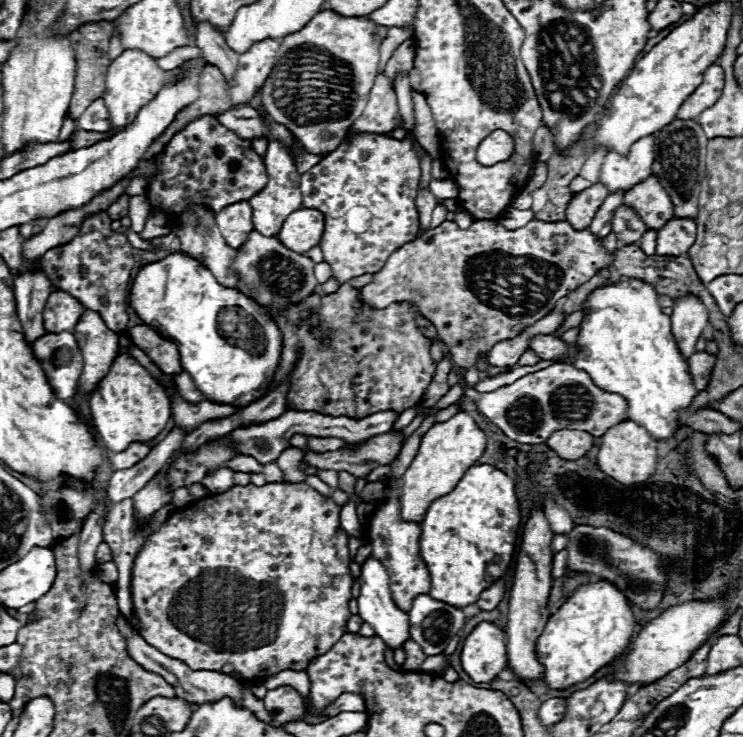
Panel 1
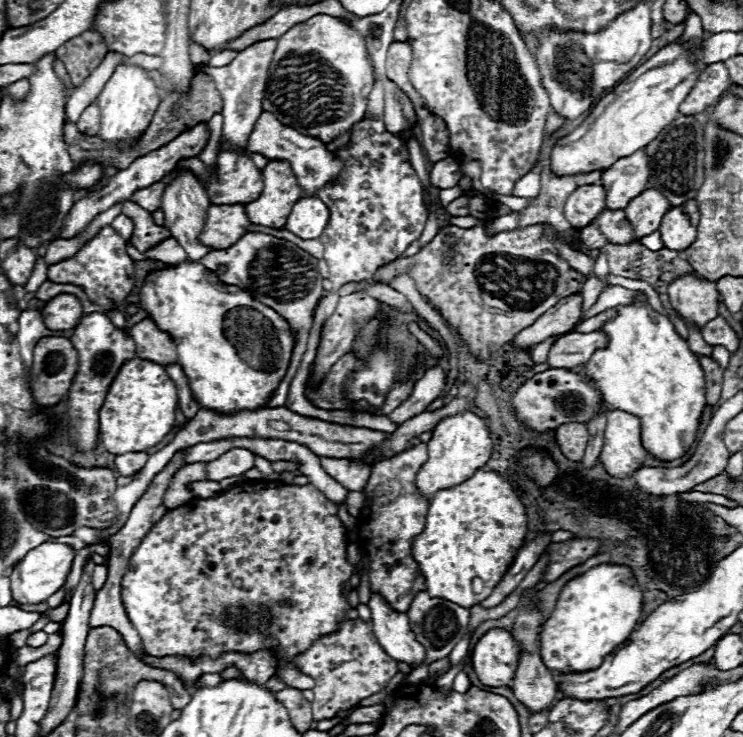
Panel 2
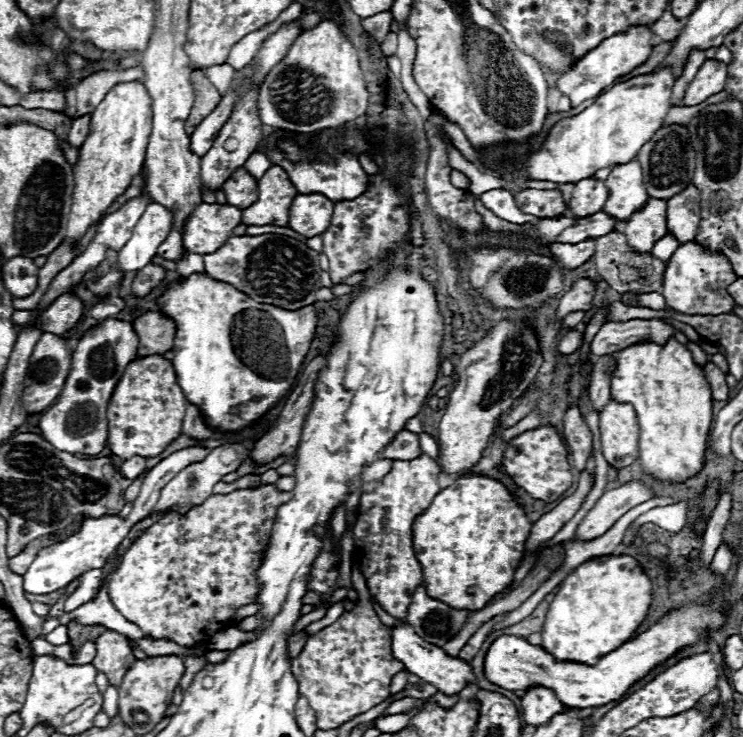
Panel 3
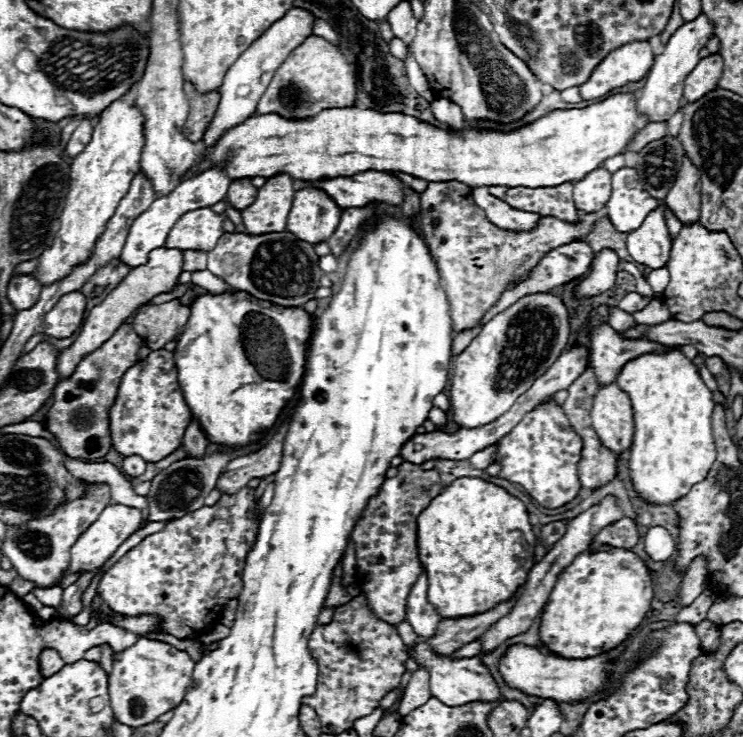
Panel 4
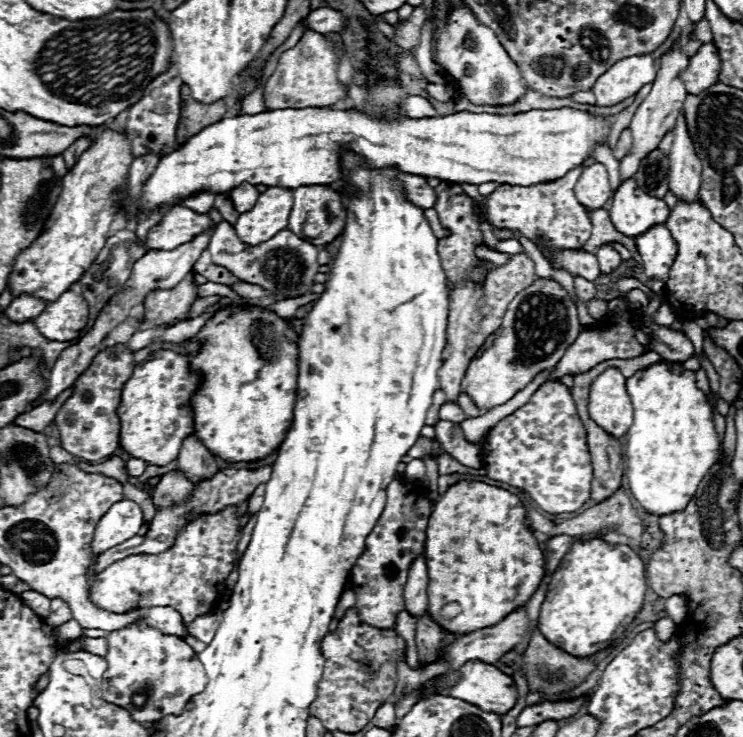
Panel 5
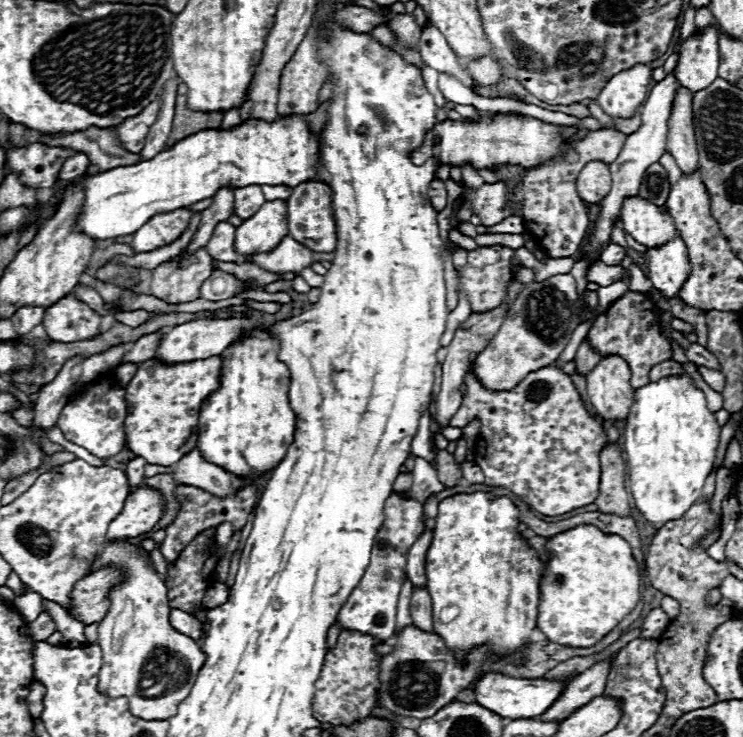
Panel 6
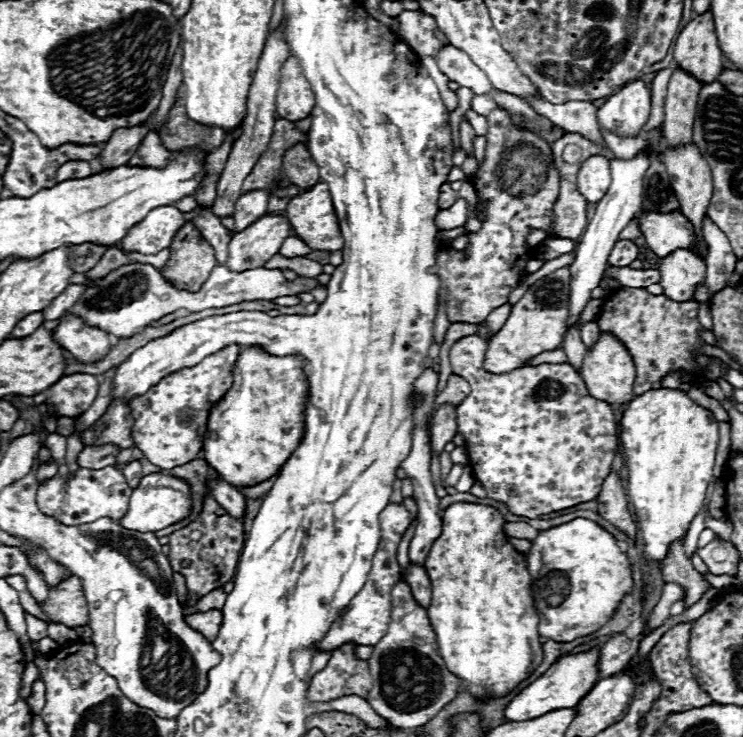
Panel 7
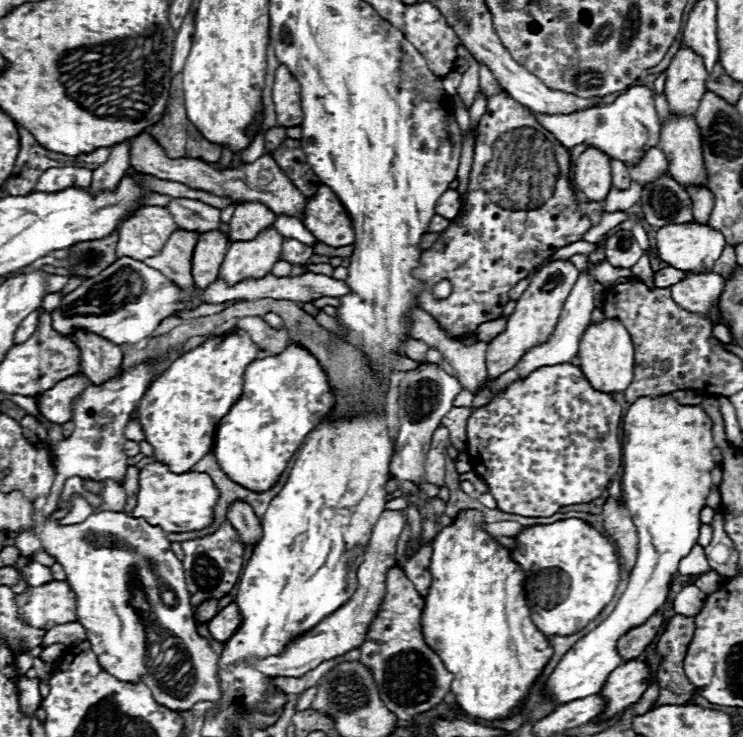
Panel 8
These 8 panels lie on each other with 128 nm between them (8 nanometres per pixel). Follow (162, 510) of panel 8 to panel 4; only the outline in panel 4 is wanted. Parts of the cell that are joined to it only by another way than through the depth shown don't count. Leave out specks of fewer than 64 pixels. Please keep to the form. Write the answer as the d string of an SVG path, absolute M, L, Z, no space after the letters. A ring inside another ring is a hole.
M110 504L110 506L106 506L104 512L98 516L98 520L72 546L72 550L70 550L70 566L68 566L66 574L72 574L72 572L88 572L88 570L94 570L94 568L102 566L118 550L118 546L128 536L132 536L138 530L140 518L142 516L140 516L140 512L136 508L121 504Z

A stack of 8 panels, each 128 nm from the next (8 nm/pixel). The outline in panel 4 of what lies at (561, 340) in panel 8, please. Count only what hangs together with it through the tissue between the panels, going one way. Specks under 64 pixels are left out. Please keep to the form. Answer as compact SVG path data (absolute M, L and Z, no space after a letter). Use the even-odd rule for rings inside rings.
M700 14L696 20L686 22L684 26L680 26L674 32L674 36L666 42L662 54L658 54L654 58L654 66L652 66L652 70L648 74L648 80L646 80L646 86L642 88L640 98L638 98L638 112L648 116L650 122L666 122L682 106L684 78L698 64L698 52L708 42L708 38L712 34L714 34L714 28L712 28L710 20L704 14Z

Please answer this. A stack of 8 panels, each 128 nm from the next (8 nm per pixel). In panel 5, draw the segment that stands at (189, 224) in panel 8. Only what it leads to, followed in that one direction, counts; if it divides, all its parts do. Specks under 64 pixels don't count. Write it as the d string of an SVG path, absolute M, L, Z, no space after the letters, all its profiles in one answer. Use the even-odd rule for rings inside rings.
M222 220L216 224L216 230L210 238L208 250L212 254L212 262L218 266L228 268L234 276L242 278L248 284L258 284L266 290L270 290L278 298L294 298L310 292L310 286L314 284L314 274L318 274L318 248L312 246L310 242L298 238L290 230L278 232L272 240L258 244L258 246L248 246L238 240L238 234L232 224Z

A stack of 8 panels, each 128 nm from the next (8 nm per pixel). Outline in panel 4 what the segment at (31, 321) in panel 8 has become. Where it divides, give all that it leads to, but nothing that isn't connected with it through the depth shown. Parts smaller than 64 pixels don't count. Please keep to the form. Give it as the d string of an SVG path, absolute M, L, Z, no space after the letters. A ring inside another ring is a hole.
M28 274L18 276L10 280L6 294L8 294L10 304L16 308L16 312L22 312L22 310L32 308L36 300L40 298L40 284Z

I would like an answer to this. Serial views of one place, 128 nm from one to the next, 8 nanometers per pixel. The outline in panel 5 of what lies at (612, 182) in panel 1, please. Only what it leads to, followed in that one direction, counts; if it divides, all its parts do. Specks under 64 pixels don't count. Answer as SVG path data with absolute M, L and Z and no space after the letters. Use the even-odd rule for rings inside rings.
M632 178L616 190L612 208L608 212L618 232L626 234L628 238L638 238L648 228L664 224L668 218L666 202L642 192Z

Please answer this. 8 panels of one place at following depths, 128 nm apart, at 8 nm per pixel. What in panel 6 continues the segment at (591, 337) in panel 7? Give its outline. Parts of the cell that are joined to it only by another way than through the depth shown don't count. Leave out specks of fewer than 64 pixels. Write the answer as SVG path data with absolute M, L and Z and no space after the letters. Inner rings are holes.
M584 340L584 342L580 344L580 348L578 348L578 352L576 352L574 362L576 362L576 366L578 366L578 370L580 370L582 374L588 374L588 372L600 362L600 354L592 352L592 348L588 346L588 340Z

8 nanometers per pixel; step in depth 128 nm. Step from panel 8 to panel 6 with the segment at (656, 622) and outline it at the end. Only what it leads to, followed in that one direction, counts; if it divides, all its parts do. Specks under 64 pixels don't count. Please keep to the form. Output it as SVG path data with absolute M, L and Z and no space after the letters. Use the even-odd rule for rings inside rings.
M612 658L604 662L596 662L586 672L576 676L562 692L562 696L542 716L538 716L538 720L564 720L572 712L576 712L576 708L588 704L588 700L600 696L604 692L610 666L612 666Z

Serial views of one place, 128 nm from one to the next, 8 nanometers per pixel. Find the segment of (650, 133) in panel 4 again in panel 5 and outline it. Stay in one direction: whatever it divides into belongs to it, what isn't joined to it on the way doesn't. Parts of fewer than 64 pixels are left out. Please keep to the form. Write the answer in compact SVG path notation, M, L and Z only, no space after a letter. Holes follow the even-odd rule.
M626 128L626 130L622 130L620 138L616 140L616 144L614 144L614 148L612 148L612 154L614 154L614 158L616 158L616 160L620 160L620 158L628 152L630 142L632 142L632 136L630 136L630 130Z

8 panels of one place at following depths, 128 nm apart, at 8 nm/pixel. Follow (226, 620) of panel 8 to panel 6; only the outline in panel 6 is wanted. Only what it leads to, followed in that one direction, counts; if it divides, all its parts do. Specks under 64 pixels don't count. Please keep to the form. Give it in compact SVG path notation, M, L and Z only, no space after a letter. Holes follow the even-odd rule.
M172 608L172 612L170 612L170 624L178 632L184 632L186 636L192 636L194 640L200 640L202 634L204 634L202 632L202 622L196 616L192 616L192 614L184 612L184 610L178 610L178 608Z

